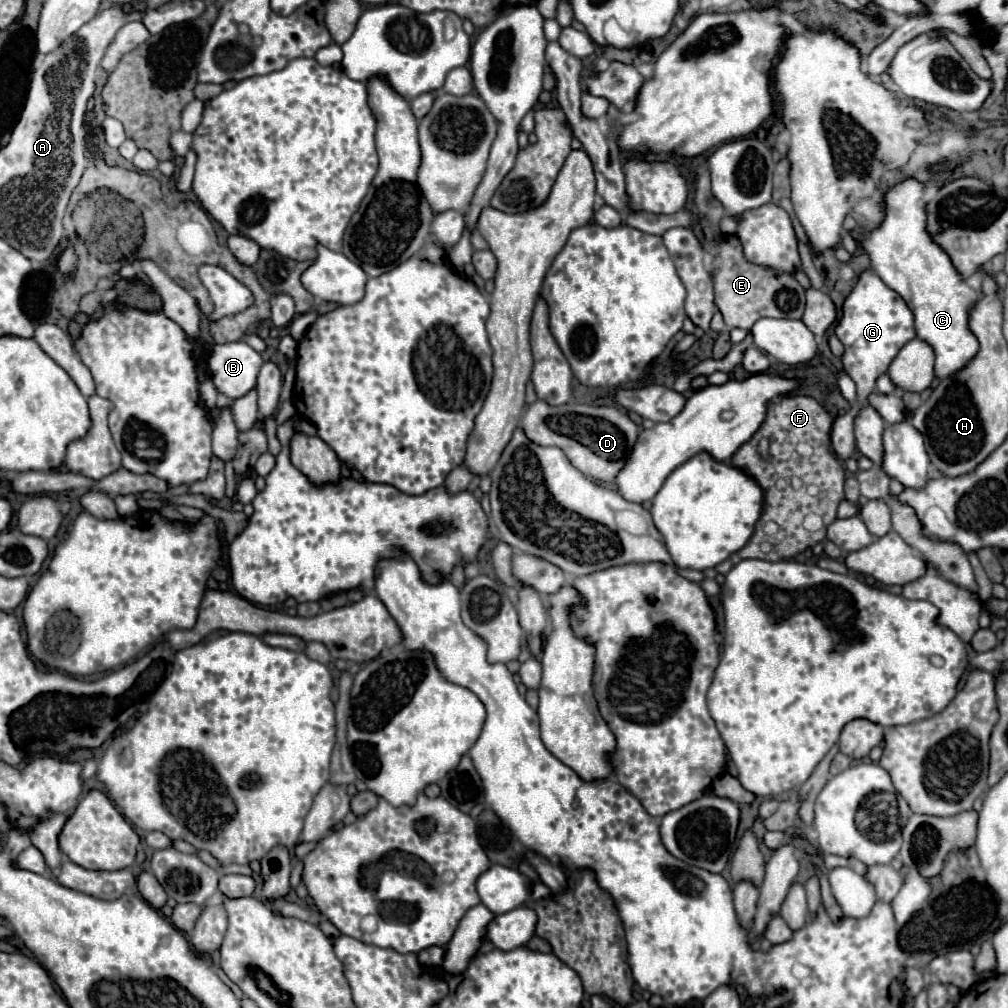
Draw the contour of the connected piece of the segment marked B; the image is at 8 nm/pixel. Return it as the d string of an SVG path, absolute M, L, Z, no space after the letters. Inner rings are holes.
M245 341L217 345L207 353L207 373L219 393L227 399L239 399L255 387L263 357Z

